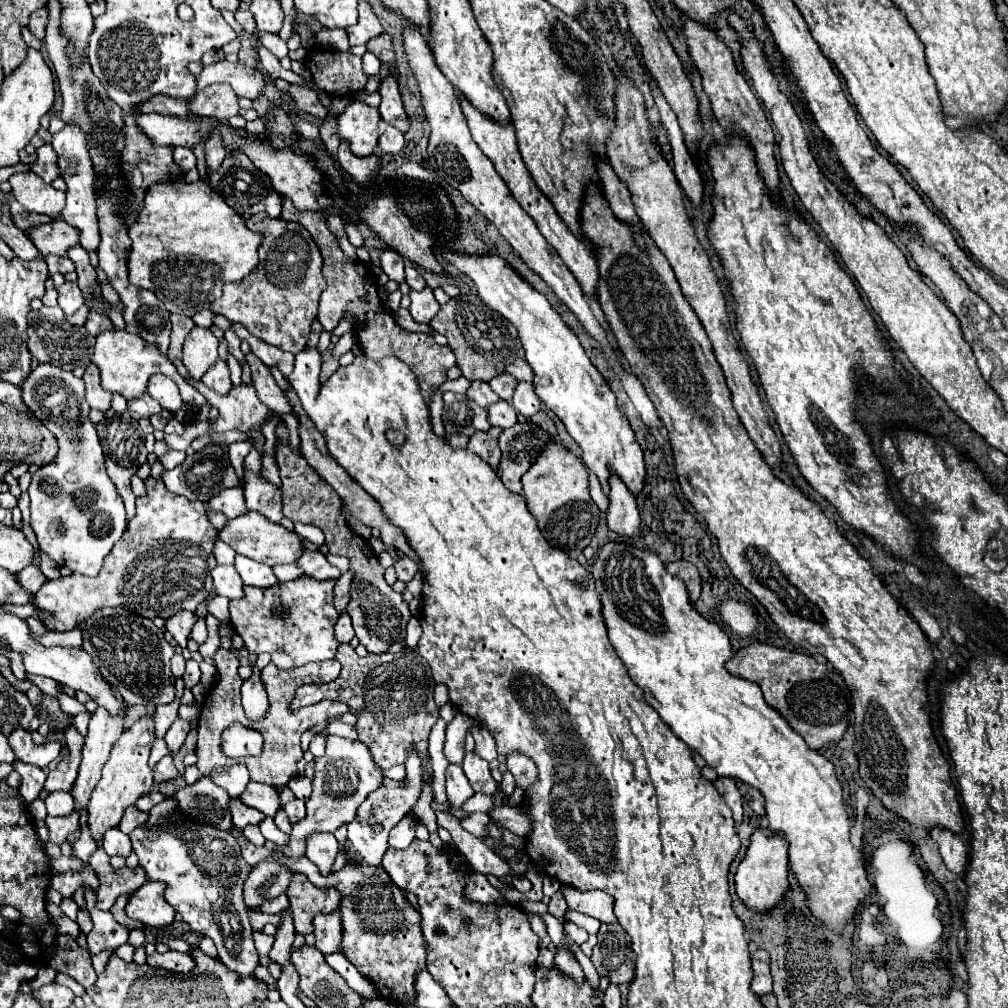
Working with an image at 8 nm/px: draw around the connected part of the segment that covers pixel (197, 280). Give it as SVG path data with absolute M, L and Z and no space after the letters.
M184 179L152 183L128 235L132 239L128 251L128 275L132 277L132 285L152 291L170 313L184 313L188 317L210 309L210 303L220 297L224 283L242 281L258 265L258 245L262 241L262 235L250 231L244 217L228 207L210 185L202 181L186 183Z

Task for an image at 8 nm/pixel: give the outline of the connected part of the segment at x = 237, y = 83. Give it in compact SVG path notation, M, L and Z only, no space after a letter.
M227 60L204 67L204 71L197 76L196 92L212 83L228 83L236 89L236 95L252 101L260 97L266 87L266 79L258 69Z

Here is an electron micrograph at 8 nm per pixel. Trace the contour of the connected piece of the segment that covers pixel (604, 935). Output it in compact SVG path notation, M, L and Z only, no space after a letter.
M620 923L600 927L598 943L594 945L590 959L600 977L608 977L614 985L630 983L634 977L636 955L632 953L628 935L620 929Z

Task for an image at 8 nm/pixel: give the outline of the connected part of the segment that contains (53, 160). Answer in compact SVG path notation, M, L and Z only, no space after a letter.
M46 143L46 145L42 145L36 153L38 153L38 159L36 159L36 163L30 165L30 169L32 169L38 177L42 177L46 183L52 183L54 179L58 179L58 177L60 177L58 155L56 155L56 151L52 149L52 145Z

